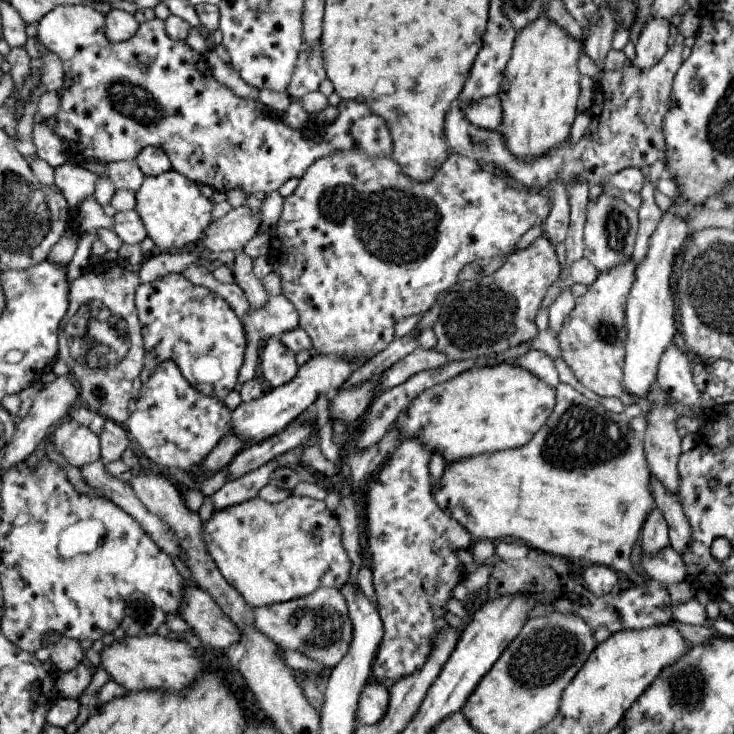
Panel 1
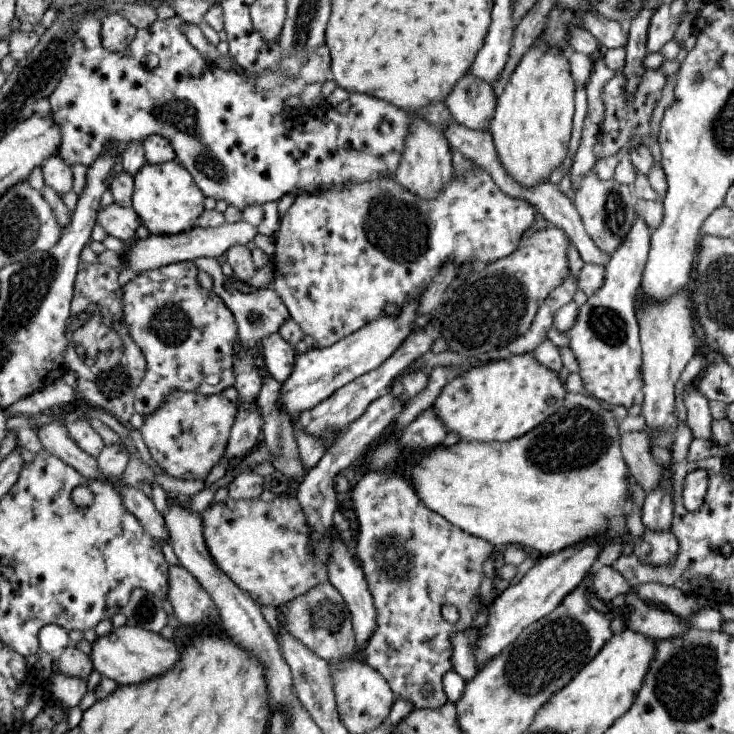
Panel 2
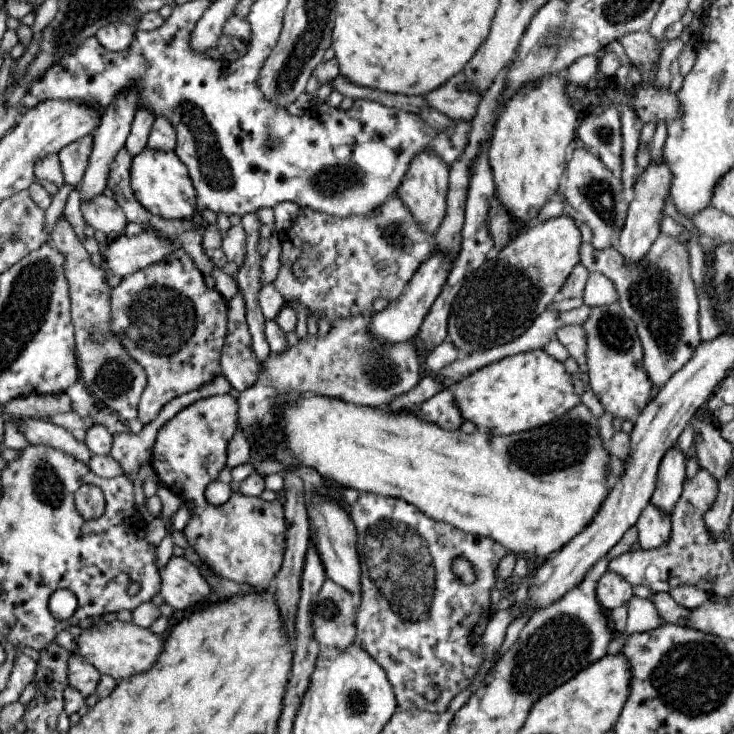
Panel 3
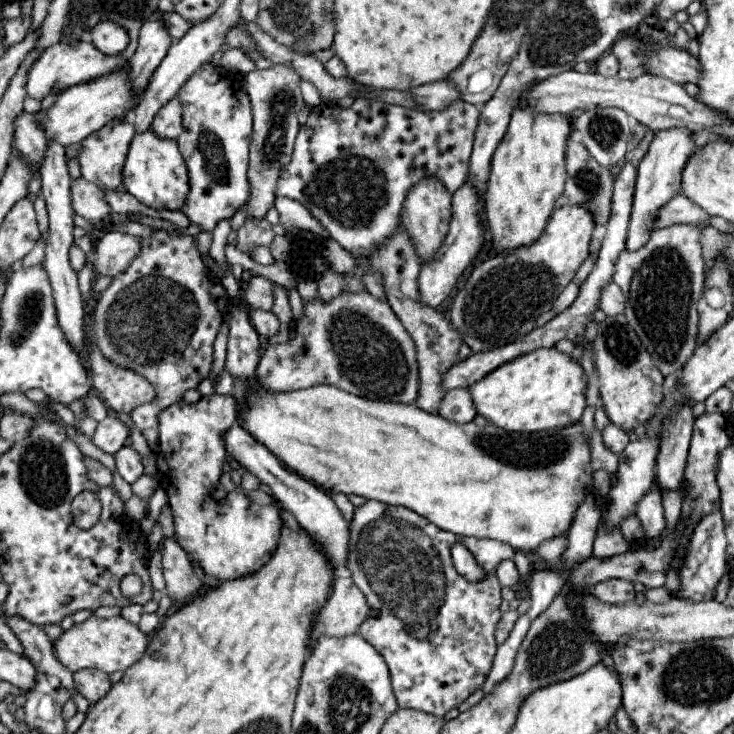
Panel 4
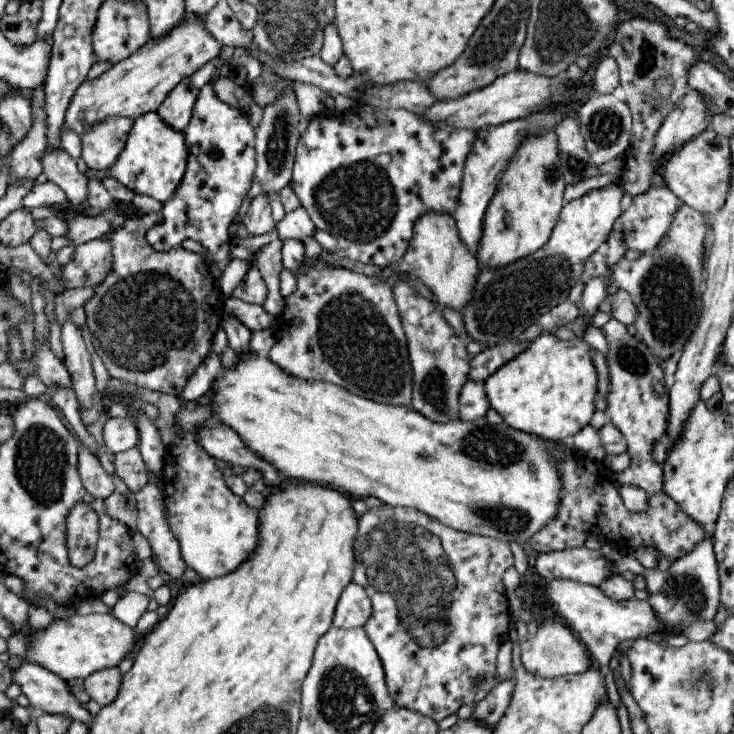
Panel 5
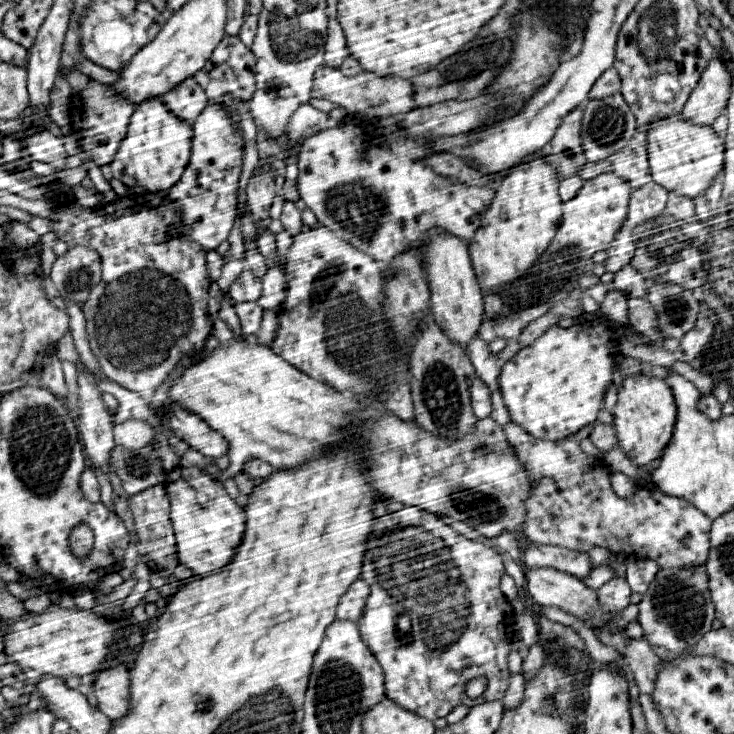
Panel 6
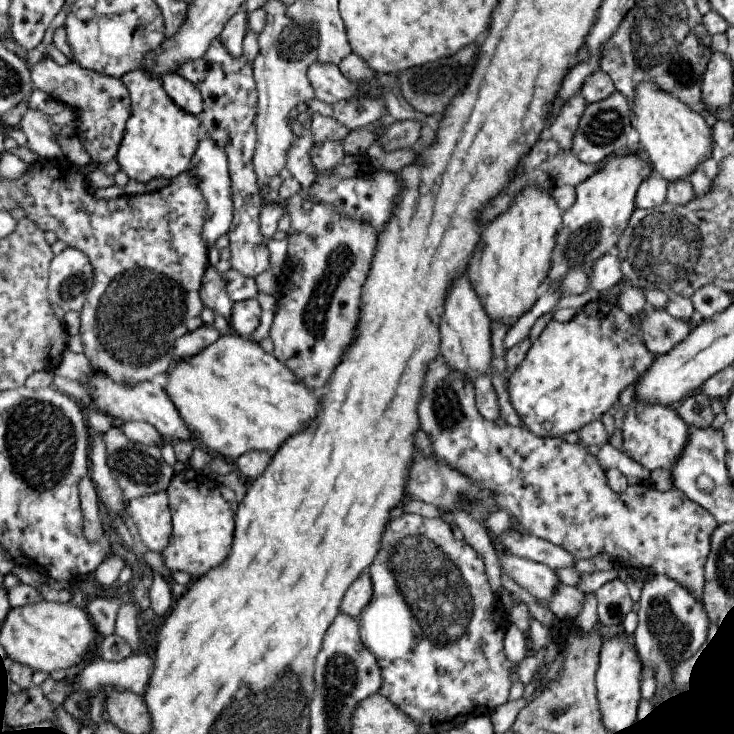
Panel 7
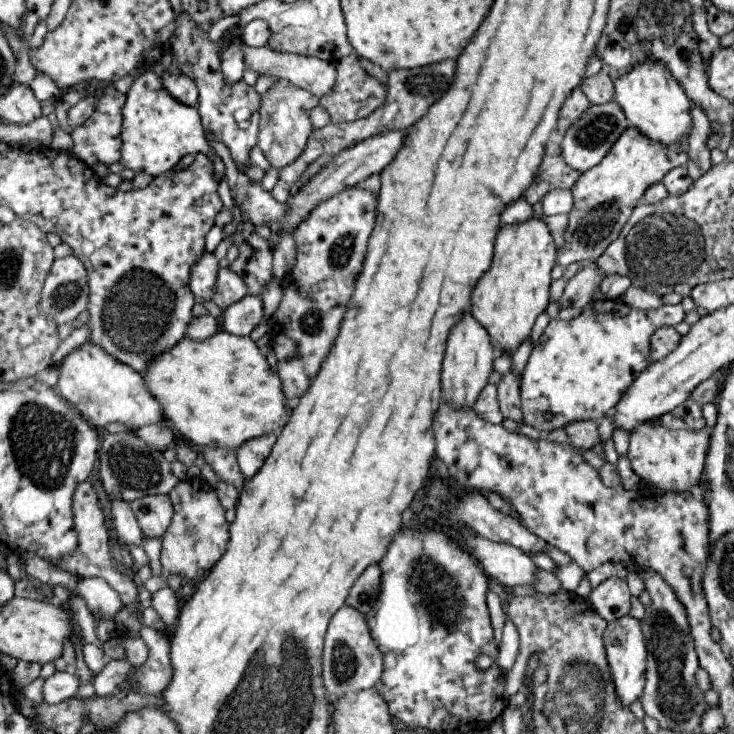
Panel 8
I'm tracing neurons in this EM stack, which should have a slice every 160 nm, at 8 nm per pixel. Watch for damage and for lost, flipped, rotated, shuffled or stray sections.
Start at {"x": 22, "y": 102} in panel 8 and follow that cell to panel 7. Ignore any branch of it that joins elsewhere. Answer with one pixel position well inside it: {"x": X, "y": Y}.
{"x": 36, "y": 127}

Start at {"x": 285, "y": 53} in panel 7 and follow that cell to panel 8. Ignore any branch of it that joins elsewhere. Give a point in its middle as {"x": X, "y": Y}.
{"x": 285, "y": 126}

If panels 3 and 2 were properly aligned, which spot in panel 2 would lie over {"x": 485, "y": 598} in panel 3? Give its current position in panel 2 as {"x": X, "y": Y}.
{"x": 485, "y": 598}

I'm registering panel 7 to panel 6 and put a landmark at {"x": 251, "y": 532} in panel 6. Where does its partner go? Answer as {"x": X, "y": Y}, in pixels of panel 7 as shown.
{"x": 251, "y": 532}

